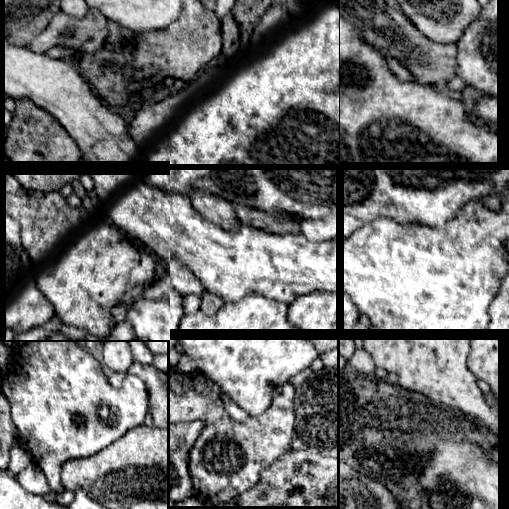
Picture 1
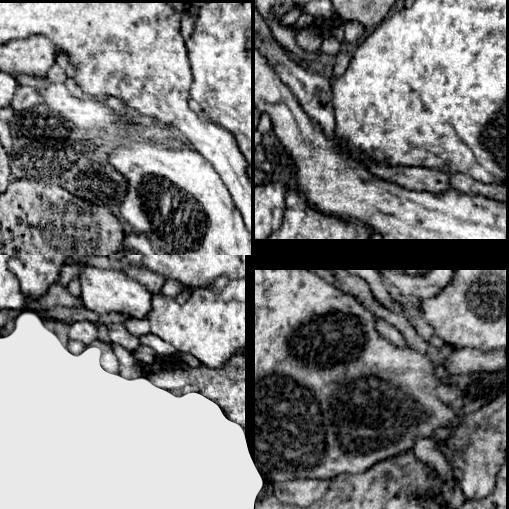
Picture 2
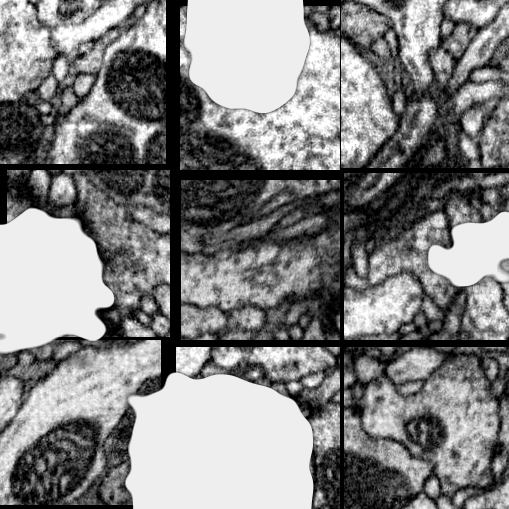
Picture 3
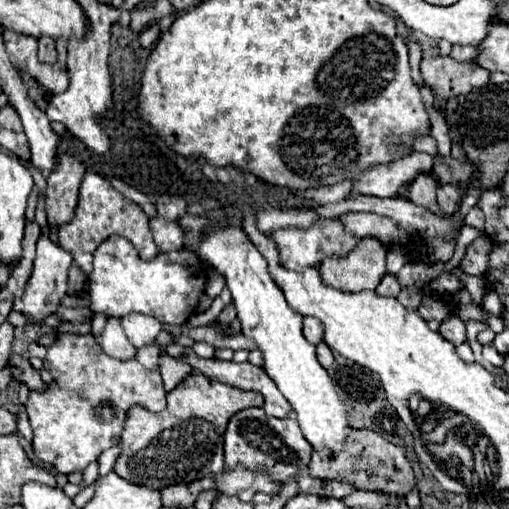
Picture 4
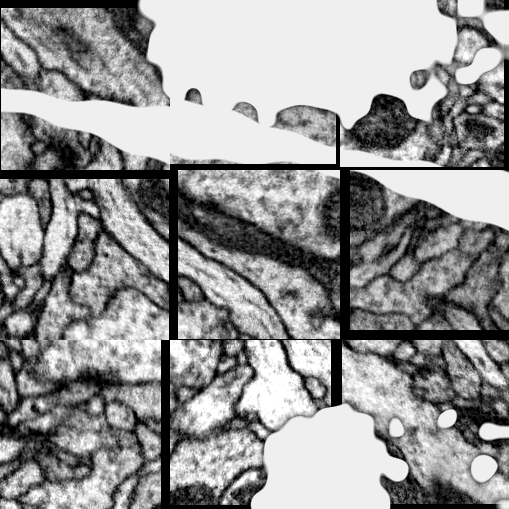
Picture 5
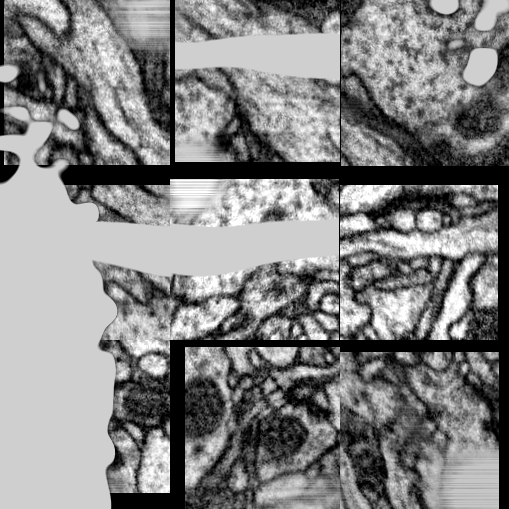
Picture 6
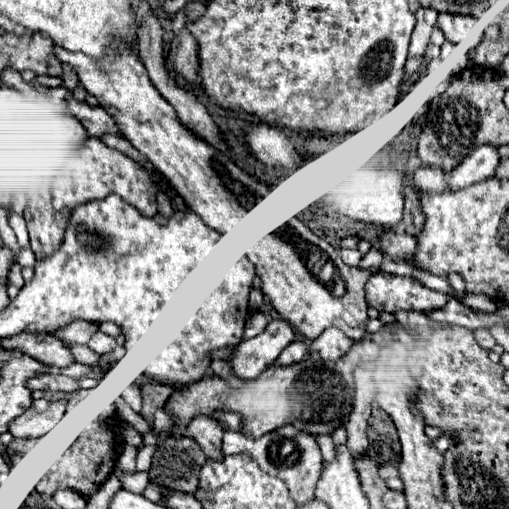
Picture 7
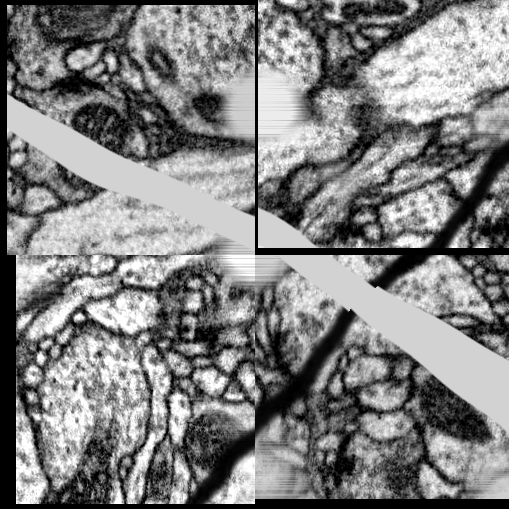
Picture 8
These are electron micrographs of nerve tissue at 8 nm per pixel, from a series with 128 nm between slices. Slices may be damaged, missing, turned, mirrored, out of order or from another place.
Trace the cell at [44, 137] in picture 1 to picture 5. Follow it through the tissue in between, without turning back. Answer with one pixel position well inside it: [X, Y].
[39, 187]

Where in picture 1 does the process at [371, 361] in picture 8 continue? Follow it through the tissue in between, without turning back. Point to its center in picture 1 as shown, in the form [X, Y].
[118, 356]

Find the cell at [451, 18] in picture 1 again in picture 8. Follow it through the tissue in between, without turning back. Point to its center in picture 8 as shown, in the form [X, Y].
[82, 58]

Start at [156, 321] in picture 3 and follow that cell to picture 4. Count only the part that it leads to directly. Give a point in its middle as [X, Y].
[389, 286]

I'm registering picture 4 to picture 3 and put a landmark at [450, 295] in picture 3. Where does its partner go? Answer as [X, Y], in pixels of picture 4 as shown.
[75, 277]

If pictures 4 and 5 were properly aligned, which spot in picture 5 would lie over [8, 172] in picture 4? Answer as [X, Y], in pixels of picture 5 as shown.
[26, 227]

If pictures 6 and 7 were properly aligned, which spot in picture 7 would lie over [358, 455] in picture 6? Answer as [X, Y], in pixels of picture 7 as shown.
[372, 438]

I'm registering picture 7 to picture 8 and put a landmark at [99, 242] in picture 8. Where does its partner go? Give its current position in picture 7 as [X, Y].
[434, 214]

